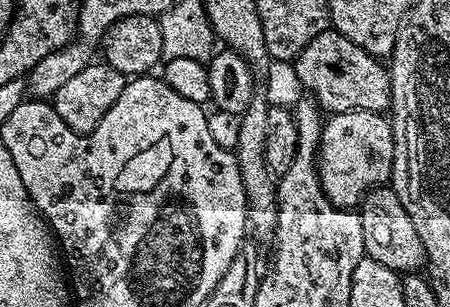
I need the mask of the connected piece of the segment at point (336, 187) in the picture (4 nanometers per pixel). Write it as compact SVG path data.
M347 111L341 115L332 115L325 122L320 134L320 149L316 156L316 171L320 175L320 184L324 196L335 207L352 209L363 200L364 196L372 190L387 184L392 177L394 165L394 133L391 122L378 111Z

